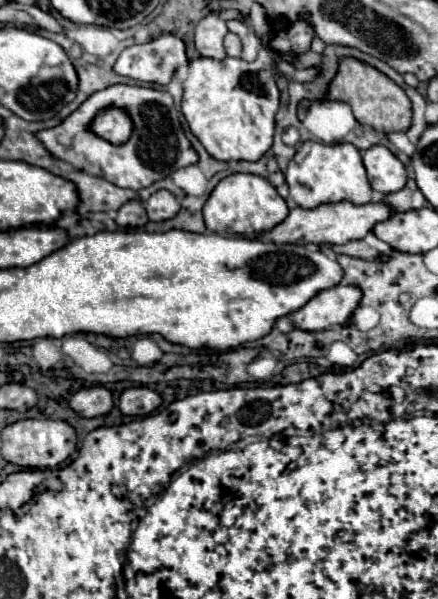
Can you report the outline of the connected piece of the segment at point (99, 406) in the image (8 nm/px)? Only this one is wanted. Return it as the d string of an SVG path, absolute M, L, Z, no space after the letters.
M92 386L92 388L82 388L72 396L70 408L84 418L96 418L108 414L114 408L114 400L110 390L102 386Z

